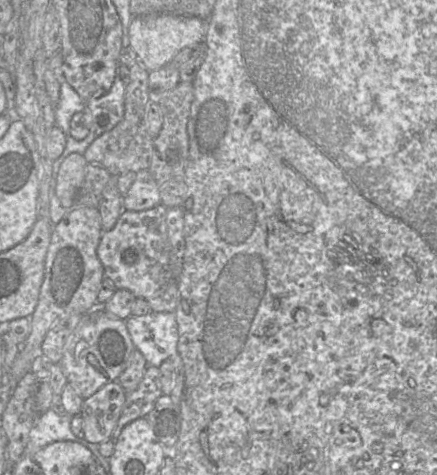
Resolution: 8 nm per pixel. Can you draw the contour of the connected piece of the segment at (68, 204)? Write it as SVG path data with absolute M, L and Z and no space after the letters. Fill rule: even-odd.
M72 153L60 165L56 178L56 194L67 210L75 206L75 195L84 181L87 164L82 154Z

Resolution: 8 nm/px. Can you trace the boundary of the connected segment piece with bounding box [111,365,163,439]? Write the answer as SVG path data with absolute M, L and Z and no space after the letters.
M148 365L137 389L126 392L125 404L111 438L116 439L128 423L146 417L162 394L159 367Z

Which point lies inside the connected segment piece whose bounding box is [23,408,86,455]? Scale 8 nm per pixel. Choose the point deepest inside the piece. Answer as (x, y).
(50, 427)

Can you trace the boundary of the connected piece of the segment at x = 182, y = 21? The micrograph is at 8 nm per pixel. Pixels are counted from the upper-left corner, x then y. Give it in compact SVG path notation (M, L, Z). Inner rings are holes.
M148 14L132 17L129 24L129 47L132 47L140 62L147 70L155 71L168 65L184 47L204 40L206 21L192 16L172 14Z

